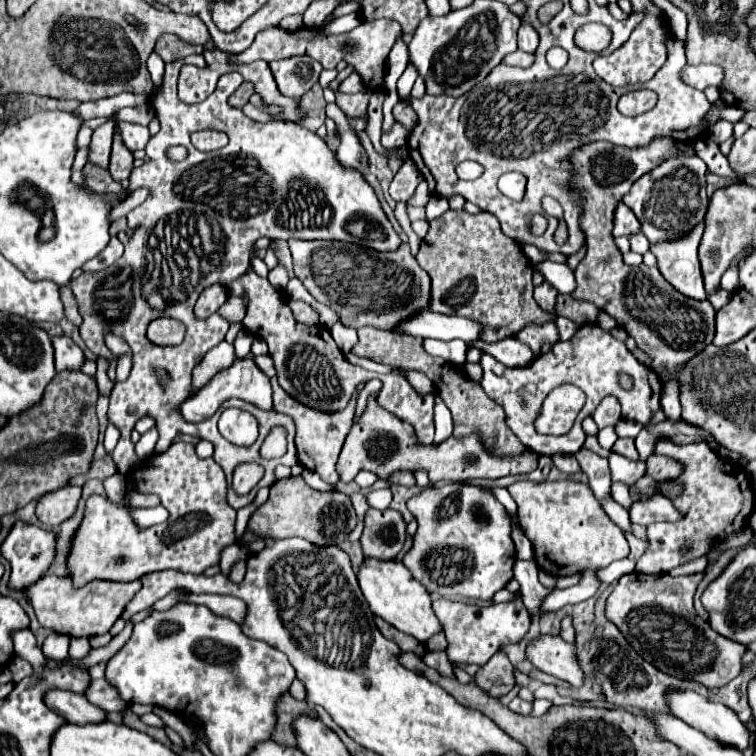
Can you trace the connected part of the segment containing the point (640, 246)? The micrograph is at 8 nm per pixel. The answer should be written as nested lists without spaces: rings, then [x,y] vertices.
[[[639,232],[635,236],[629,238],[631,240],[631,252],[639,252],[639,254],[645,254],[649,250],[649,240]]]

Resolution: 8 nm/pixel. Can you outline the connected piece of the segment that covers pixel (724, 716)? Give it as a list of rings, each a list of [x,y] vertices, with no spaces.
[[[671,692],[667,694],[669,708],[689,726],[701,730],[707,738],[725,742],[727,746],[737,746],[745,752],[751,746],[751,734],[745,724],[729,710],[725,704],[709,702],[697,692]]]

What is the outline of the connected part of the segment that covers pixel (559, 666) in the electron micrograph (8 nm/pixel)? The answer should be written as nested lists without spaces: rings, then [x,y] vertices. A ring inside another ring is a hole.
[[[539,636],[527,648],[527,658],[535,668],[575,688],[581,688],[585,682],[585,674],[577,662],[577,648],[559,636]]]

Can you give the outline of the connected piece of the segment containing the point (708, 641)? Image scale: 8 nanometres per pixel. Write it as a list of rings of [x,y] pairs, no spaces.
[[[631,572],[619,578],[617,586],[613,588],[611,596],[607,598],[607,618],[621,630],[621,634],[627,638],[627,642],[645,658],[649,664],[657,666],[665,674],[673,674],[683,680],[695,680],[703,684],[705,688],[721,688],[727,682],[731,682],[735,676],[741,674],[743,670],[743,654],[747,648],[743,644],[737,644],[729,638],[723,638],[717,634],[707,620],[699,618],[695,608],[693,608],[693,596],[697,590],[697,584],[705,578],[705,572],[699,574],[689,574],[689,576],[669,576],[669,574],[641,574],[641,572]]]

